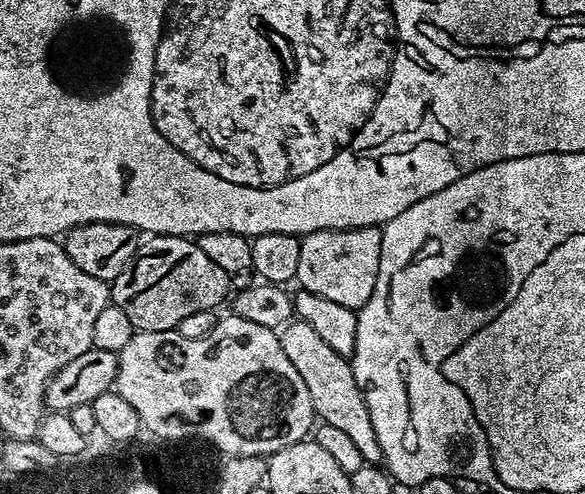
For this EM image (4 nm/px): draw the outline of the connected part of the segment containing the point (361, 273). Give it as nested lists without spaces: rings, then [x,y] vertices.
[[[347,227],[305,235],[300,241],[302,254],[295,282],[301,291],[318,293],[338,305],[346,305],[346,309],[359,312],[360,307],[370,301],[370,293],[374,293],[374,284],[378,281],[381,245],[380,227]]]

